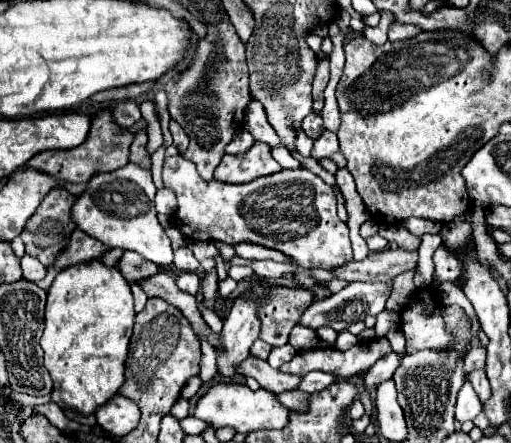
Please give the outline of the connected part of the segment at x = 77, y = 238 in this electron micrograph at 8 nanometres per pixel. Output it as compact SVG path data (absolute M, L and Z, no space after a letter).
M75 229L69 241L69 247L57 257L55 267L67 267L67 265L75 265L75 263L87 263L91 259L97 259L99 255L111 251L111 247L105 247L103 243L99 243L97 239L89 237L87 233L83 233L81 229Z

